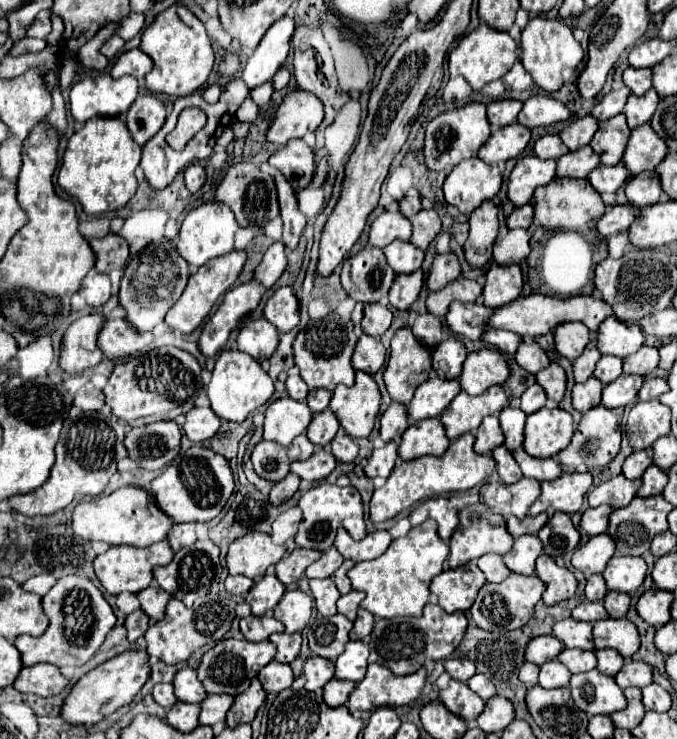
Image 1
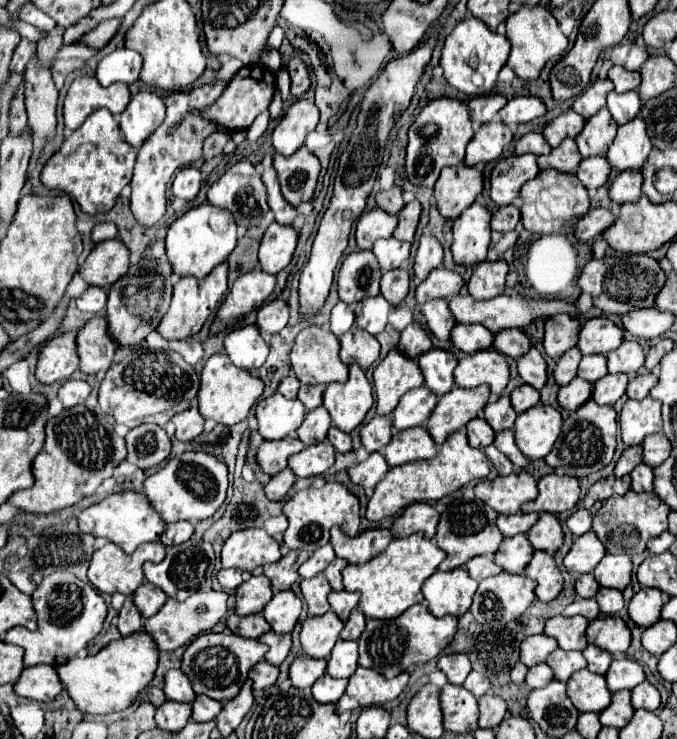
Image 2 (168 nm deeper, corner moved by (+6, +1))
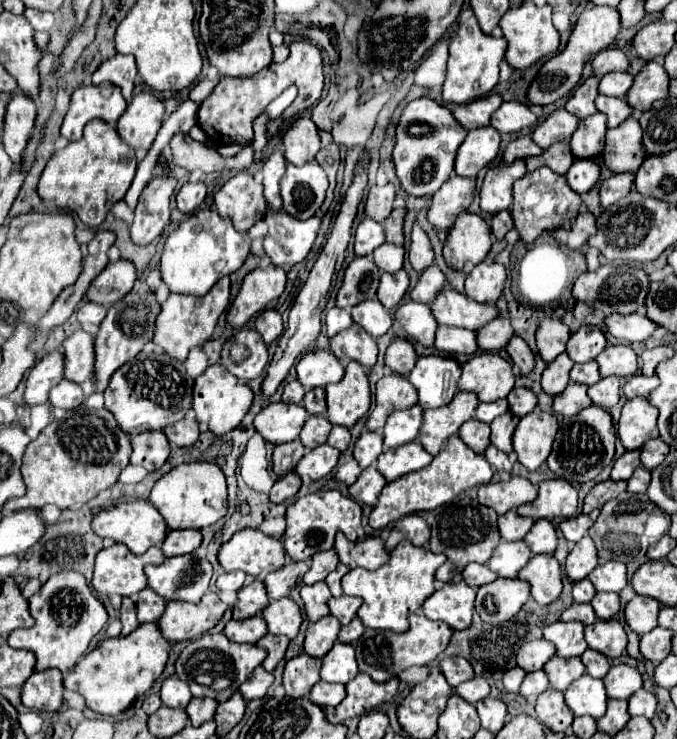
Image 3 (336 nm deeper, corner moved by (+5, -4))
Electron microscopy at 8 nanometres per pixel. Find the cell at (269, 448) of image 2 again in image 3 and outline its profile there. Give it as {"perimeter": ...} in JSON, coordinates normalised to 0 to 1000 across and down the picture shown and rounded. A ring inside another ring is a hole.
{"perimeter":[[[443,595],[434,598],[422,598],[405,606],[402,614],[402,636],[408,644],[422,644],[425,639],[434,636],[434,631],[443,625],[443,620],[449,617],[449,604]]]}

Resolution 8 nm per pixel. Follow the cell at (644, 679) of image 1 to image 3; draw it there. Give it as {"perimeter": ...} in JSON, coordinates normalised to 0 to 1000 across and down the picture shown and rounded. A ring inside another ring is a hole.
{"perimeter":[[[913,899],[901,904],[901,909],[892,917],[892,926],[898,945],[928,947],[934,939],[939,939],[948,931],[948,912],[928,899]]]}

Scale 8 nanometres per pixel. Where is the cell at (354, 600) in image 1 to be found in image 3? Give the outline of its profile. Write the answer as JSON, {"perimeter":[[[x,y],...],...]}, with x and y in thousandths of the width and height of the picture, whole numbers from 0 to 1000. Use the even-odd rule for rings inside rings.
{"perimeter":[[[523,806],[487,809],[484,820],[487,820],[487,831],[490,834],[496,834],[505,844],[517,844],[520,836],[526,834],[529,823],[535,820],[535,809],[523,809]]]}

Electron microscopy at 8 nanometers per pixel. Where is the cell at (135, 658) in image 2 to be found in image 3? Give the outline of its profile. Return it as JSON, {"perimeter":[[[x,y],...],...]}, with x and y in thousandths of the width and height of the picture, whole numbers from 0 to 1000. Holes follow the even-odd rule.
{"perimeter":[[[207,844],[189,861],[157,863],[154,869],[148,869],[139,882],[127,885],[112,899],[112,904],[95,915],[95,928],[115,936],[127,947],[127,955],[145,966],[180,966],[239,912],[248,893],[248,880],[251,871],[236,863],[236,853],[230,853],[230,844]]]}

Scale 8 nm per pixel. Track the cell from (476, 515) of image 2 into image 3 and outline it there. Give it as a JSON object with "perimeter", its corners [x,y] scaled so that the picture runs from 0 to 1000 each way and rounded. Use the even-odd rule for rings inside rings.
{"perimeter":[[[694,660],[682,668],[677,668],[665,682],[653,685],[650,690],[638,690],[632,696],[623,696],[635,714],[638,714],[638,728],[635,728],[635,744],[638,747],[653,747],[659,750],[659,760],[647,769],[644,782],[653,788],[665,788],[671,785],[677,777],[682,777],[682,771],[694,763],[694,760],[706,760],[706,763],[718,763],[730,747],[730,742],[739,733],[739,720],[733,712],[736,696],[721,687],[712,685],[703,677],[703,660]]]}

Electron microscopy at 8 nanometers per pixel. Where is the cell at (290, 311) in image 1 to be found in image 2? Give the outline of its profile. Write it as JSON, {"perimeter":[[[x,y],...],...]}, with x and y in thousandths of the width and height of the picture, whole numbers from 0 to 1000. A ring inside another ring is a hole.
{"perimeter":[[[403,405],[380,421],[380,442],[391,459],[412,451],[424,440],[424,432],[427,432],[427,415],[415,405]]]}

